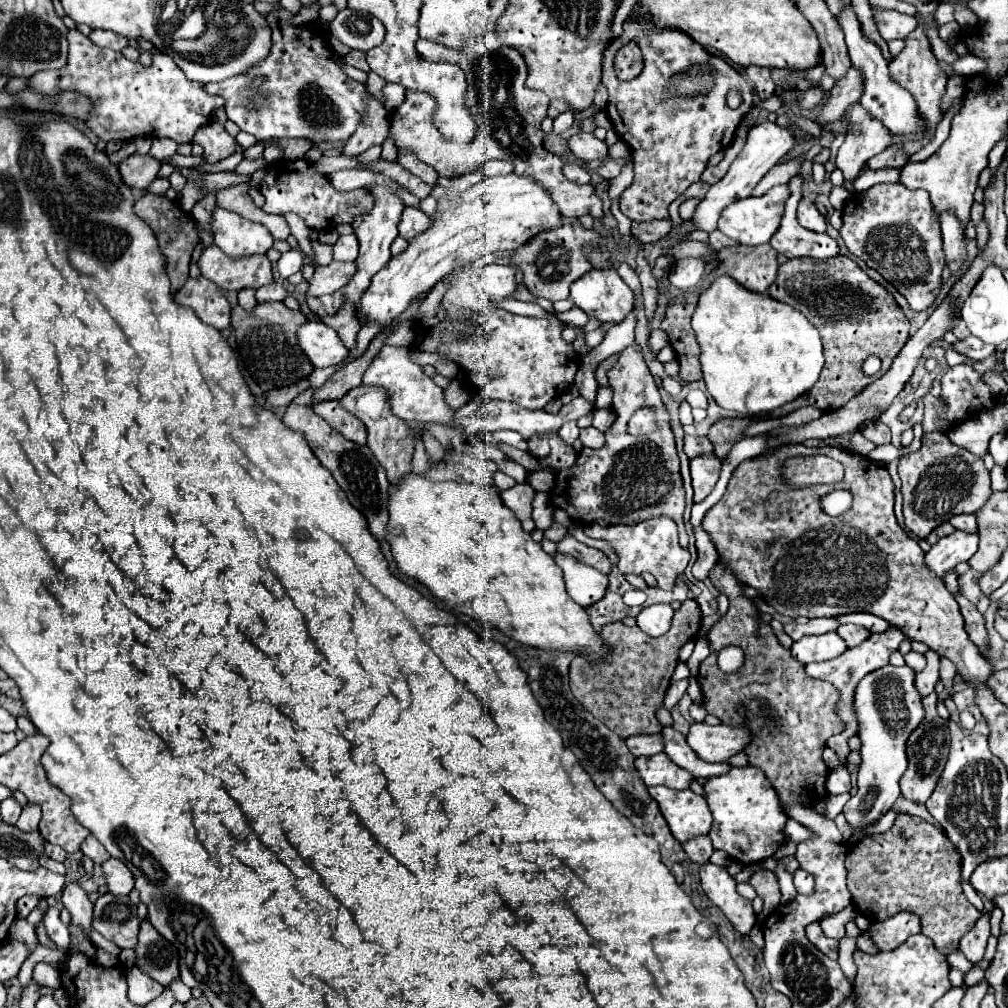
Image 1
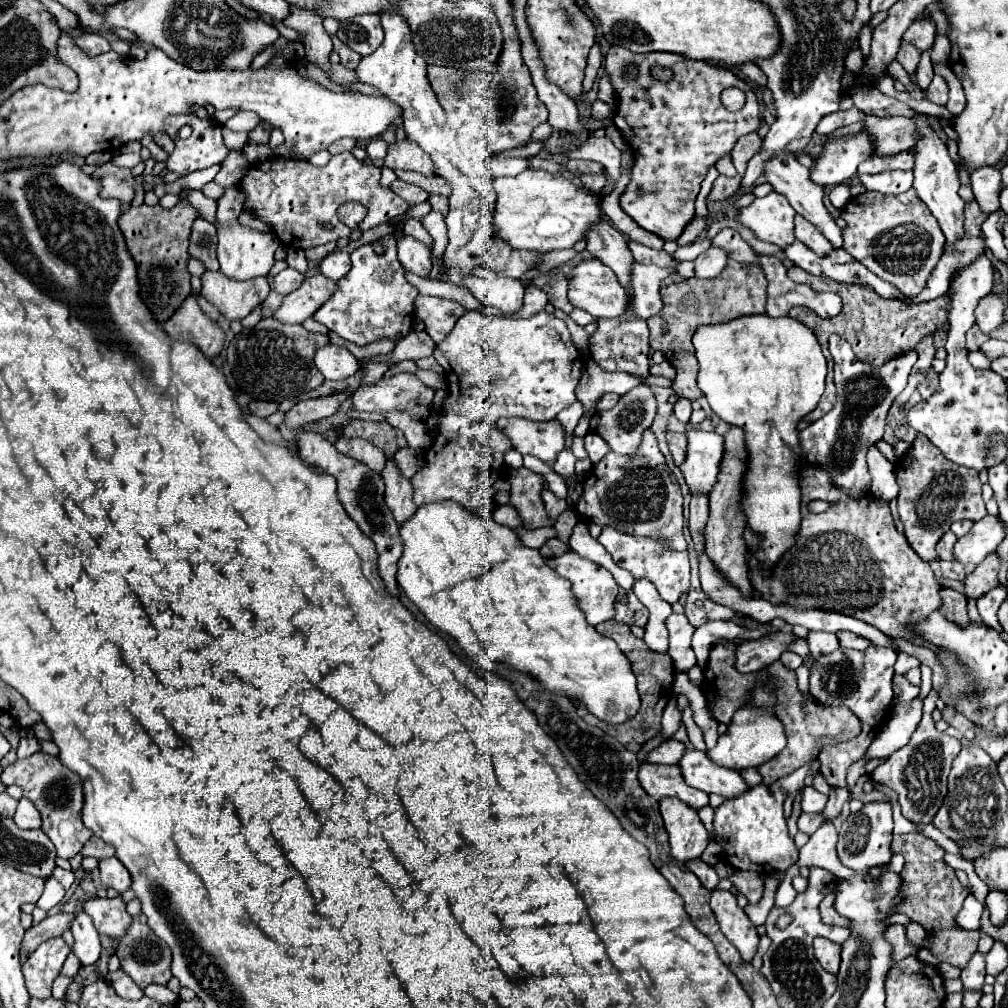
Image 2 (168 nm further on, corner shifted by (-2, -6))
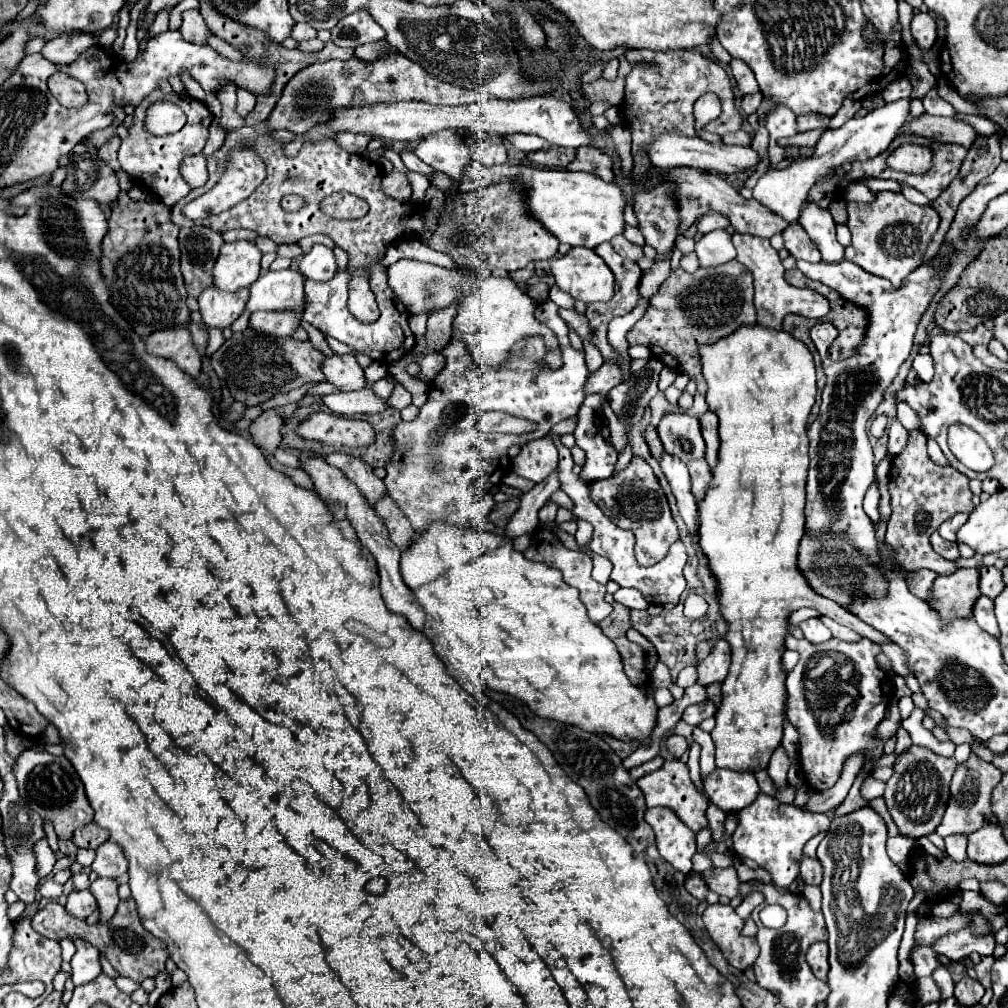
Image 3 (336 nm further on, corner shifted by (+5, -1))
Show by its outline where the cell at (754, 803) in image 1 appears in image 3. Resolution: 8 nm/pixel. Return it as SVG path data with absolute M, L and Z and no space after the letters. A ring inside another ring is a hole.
M763 793L755 799L753 805L741 809L737 815L739 815L739 827L733 833L735 853L757 861L763 869L771 873L773 881L781 887L789 887L797 879L805 843L817 833L827 831L831 823L827 815L809 817L799 807L779 803L773 797L763 795Z

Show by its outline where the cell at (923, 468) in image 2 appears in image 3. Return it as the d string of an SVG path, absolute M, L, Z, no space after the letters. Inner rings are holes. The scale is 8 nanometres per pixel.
M913 431L905 451L891 461L889 491L893 515L887 525L885 543L893 549L893 563L901 571L929 569L937 575L951 575L953 571L957 571L959 567L955 563L943 559L931 549L929 537L943 521L947 521L955 513L971 513L975 509L975 505L971 503L973 493L969 489L969 479L953 467L935 465L927 455L925 435Z

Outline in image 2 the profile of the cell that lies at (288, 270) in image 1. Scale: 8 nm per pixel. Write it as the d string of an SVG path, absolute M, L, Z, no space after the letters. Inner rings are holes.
M288 266L288 268L284 268L284 270L274 278L272 288L278 290L280 294L290 294L292 290L300 288L302 280L304 280L304 276L302 276L300 272L296 272L296 268L290 268L290 266Z

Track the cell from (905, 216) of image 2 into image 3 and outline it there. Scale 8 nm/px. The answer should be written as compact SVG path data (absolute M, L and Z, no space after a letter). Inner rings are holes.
M885 191L871 203L847 203L847 211L847 227L853 233L853 241L845 249L845 259L877 277L889 279L895 287L917 269L917 263L921 263L921 257L939 227L939 215L933 207L919 207L901 193Z

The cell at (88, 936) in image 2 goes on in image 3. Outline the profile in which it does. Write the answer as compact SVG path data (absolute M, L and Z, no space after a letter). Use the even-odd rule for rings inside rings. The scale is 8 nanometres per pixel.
M77 939L75 947L77 947L77 953L71 959L71 967L73 967L73 983L77 987L99 977L101 963L99 963L99 951L87 941Z

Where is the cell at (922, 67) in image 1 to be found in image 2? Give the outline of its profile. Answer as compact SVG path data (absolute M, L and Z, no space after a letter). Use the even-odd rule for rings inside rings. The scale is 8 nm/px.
M902 42L900 50L898 50L898 56L896 56L896 60L908 72L908 76L910 76L910 80L912 80L914 86L916 86L916 68L920 64L920 56L922 56L922 52L914 44L908 44L908 42Z

